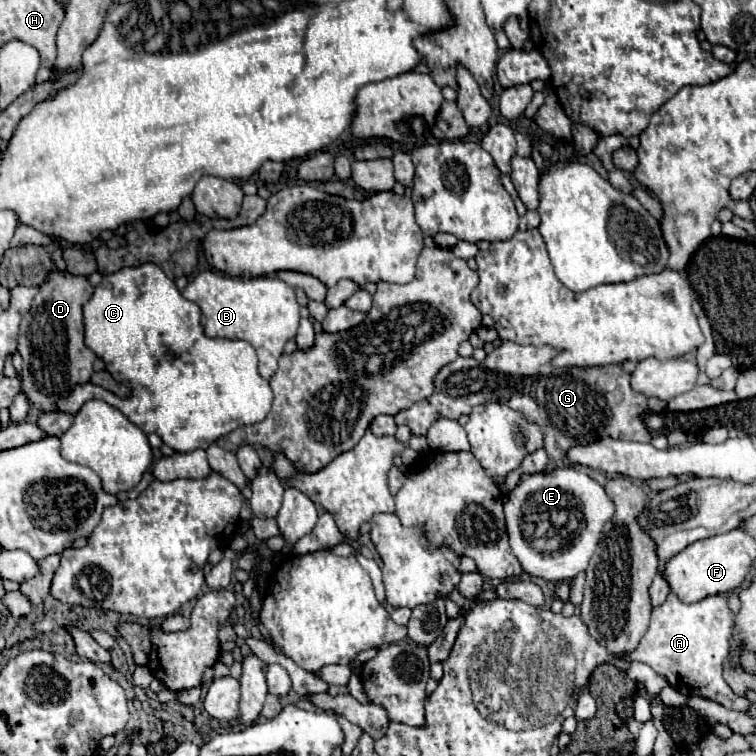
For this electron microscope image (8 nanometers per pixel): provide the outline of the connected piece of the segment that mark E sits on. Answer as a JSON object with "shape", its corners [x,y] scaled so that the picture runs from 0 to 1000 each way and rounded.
{"shape":[[[737,619],[729,624],[694,627],[684,646],[668,661],[668,690],[676,720],[676,733],[687,741],[700,762],[718,765],[721,770],[753,770],[779,746],[779,738],[792,717],[798,693],[811,683],[811,664],[803,659],[798,643],[763,619]]]}

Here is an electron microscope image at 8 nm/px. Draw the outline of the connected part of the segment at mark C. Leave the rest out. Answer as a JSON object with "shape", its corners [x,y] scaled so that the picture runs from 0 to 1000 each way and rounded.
{"shape":[[[205,349],[160,354],[134,368],[120,397],[110,405],[112,455],[139,479],[142,492],[181,524],[179,548],[171,550],[189,571],[205,571],[234,598],[274,593],[316,563],[348,558],[361,534],[361,519],[340,492],[340,471],[321,450],[274,447],[266,434],[266,410],[245,397],[231,373]]]}

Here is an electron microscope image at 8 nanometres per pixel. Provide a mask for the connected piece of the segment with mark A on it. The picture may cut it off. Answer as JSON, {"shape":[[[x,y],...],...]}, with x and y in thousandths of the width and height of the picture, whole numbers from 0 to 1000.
{"shape":[[[885,786],[882,794],[872,804],[861,807],[861,825],[858,825],[853,841],[848,844],[840,862],[829,862],[827,870],[858,878],[893,913],[898,913],[906,921],[930,921],[930,923],[951,929],[954,934],[967,937],[967,939],[988,939],[988,937],[993,937],[993,929],[988,926],[988,921],[972,918],[964,910],[964,905],[956,899],[956,876],[967,862],[967,841],[970,841],[970,812],[964,807],[959,788],[948,786],[948,788],[935,788],[919,799],[906,799],[893,786]]]}

